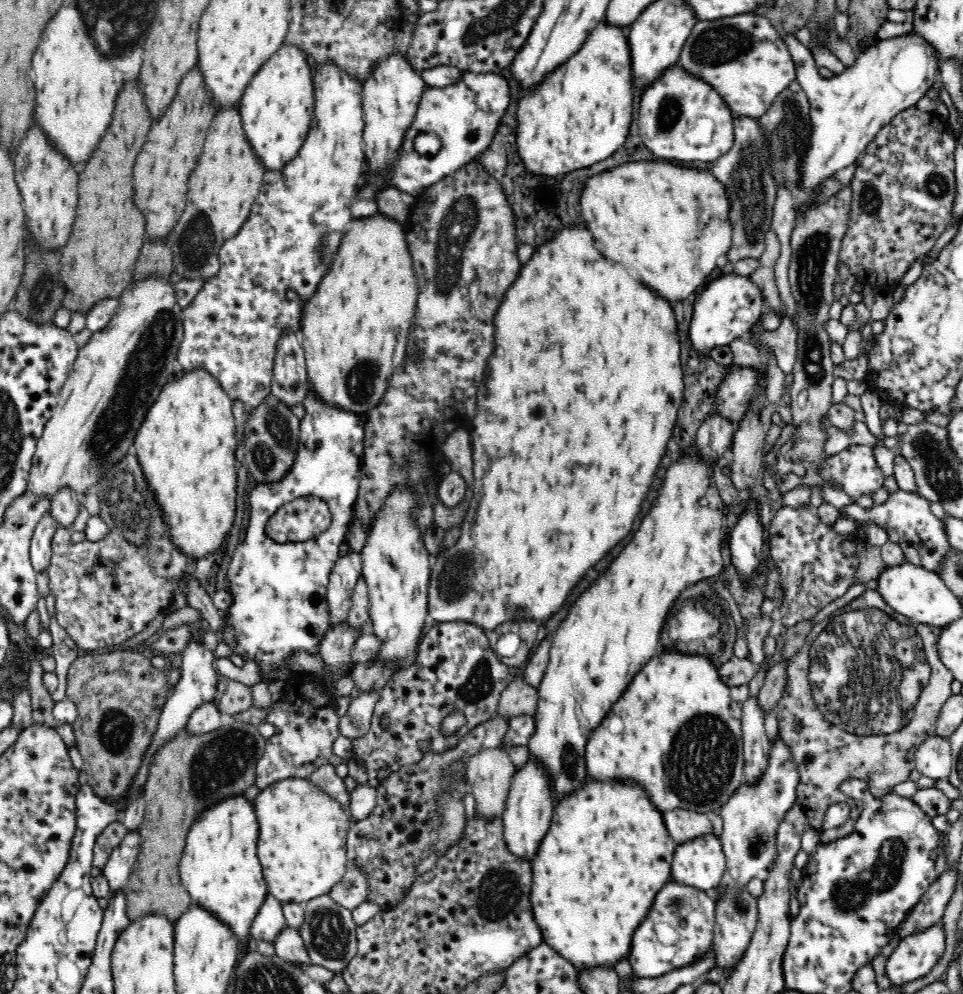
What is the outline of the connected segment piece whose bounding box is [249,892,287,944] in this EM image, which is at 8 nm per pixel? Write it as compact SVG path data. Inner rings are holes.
M268 892L264 898L264 904L260 904L258 914L251 923L249 934L254 939L274 944L278 932L287 925L281 902Z

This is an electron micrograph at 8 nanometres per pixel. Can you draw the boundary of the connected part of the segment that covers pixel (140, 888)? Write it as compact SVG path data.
M240 721L204 733L190 733L184 727L168 737L167 741L155 750L147 766L147 779L144 784L144 800L148 807L143 816L144 823L138 826L141 838L139 853L125 887L127 916L130 920L152 912L160 912L175 922L190 908L193 899L181 882L179 863L192 821L200 811L207 809L211 804L230 795L244 794L246 788L255 783L256 763L264 752L265 744L266 739L258 731L258 726Z

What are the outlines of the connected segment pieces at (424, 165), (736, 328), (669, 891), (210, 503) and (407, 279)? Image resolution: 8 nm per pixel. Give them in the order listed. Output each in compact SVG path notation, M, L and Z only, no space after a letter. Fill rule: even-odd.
M502 70L479 73L460 71L459 77L452 84L448 84L448 86L435 87L427 85L420 95L415 117L404 133L399 151L387 172L388 176L384 178L384 187L386 189L395 188L400 192L417 196L423 189L431 187L438 180L442 180L451 175L455 170L462 168L467 162L478 158L492 144L492 140L494 140L494 136L500 126L500 120L504 118L510 102L512 102L510 84ZM420 130L434 132L434 134L440 136L442 150L438 154L418 156L414 152L412 141L414 140L414 134L418 134Z
M718 271L718 274L712 276L712 280L708 280L708 286L700 290L700 296L696 296L690 326L692 346L698 351L708 352L715 346L726 346L732 340L746 336L752 326L760 320L763 303L762 291L750 276Z
M668 880L664 886L660 887L660 892L656 894L648 916L640 921L640 924L636 926L636 932L632 934L630 953L627 956L633 970L632 974L642 978L657 977L668 971L674 971L675 968L696 962L704 952L713 949L715 914L715 900L709 892L681 884L676 880Z
M206 368L183 369L181 374L176 373L168 378L132 442L142 471L162 506L174 543L186 556L194 555L196 560L224 546L235 516L234 466L240 457L237 455L238 446L234 437L236 428L232 406L233 400Z
M381 212L367 217L353 217L349 227L341 236L339 246L336 247L335 253L332 255L328 270L322 275L316 290L303 306L299 334L301 335L301 343L305 352L308 382L317 392L317 396L320 396L321 400L324 400L326 404L334 404L338 408L355 412L358 416L364 416L372 408L376 408L380 404L382 396L384 396L386 389L388 389L392 375L402 366L405 360L407 336L411 330L411 322L416 312L419 288L404 228L404 222L388 217L388 215Z

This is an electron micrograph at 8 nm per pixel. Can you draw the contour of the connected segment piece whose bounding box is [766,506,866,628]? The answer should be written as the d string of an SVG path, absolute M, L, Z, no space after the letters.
M782 506L782 508L776 512L776 518L772 520L771 524L766 529L767 550L770 554L770 560L772 562L772 566L778 565L781 572L780 578L778 580L778 584L784 587L784 600L781 601L781 604L779 606L779 611L780 611L780 618L781 618L782 624L786 626L787 628L790 628L791 626L794 626L795 624L798 624L798 622L800 621L812 618L812 616L817 614L818 610L820 610L821 608L824 608L826 604L828 604L829 602L832 602L832 600L834 600L835 598L838 598L838 596L842 596L842 594L844 594L844 592L846 592L846 590L848 590L848 588L852 586L853 578L854 578L854 575L857 569L857 564L858 564L858 559L857 559L858 553L856 554L856 556L852 556L852 558L844 558L840 554L840 551L838 550L838 545L846 537L850 537L850 539L856 539L856 541L858 541L858 544L860 545L866 544L866 541L861 540L860 538L857 538L858 533L856 532L853 532L852 534L848 536L844 536L844 537L840 537L840 535L836 535L832 527L831 528L825 527L818 520L817 515L811 514L810 511L808 510L809 510L809 507L808 509L790 509L789 507Z

